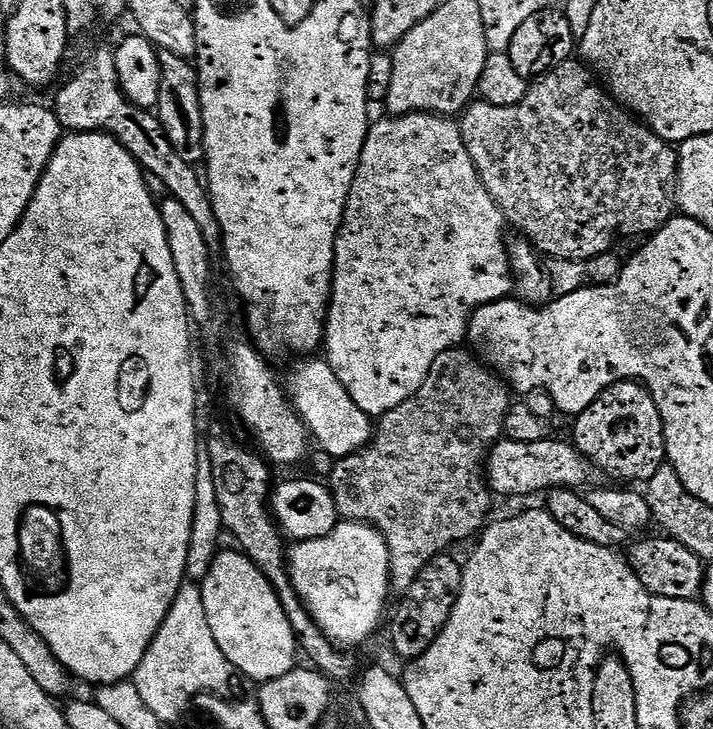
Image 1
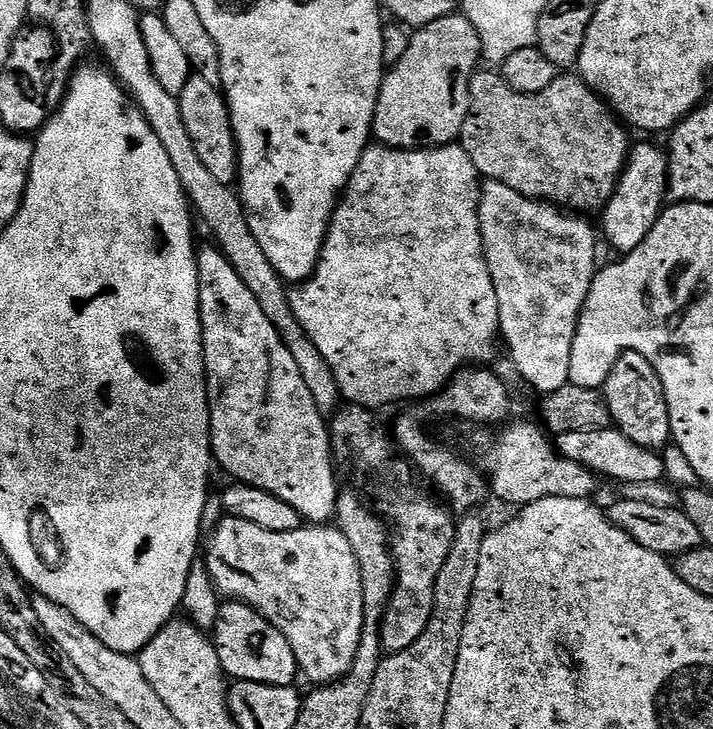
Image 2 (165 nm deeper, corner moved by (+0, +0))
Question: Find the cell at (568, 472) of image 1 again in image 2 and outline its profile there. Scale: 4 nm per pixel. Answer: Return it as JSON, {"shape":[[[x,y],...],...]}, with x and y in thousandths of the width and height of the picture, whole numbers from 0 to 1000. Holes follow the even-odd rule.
{"shape":[[[863,586],[827,590],[822,595],[788,595],[778,599],[780,619],[799,634],[822,639],[837,654],[854,653],[870,667],[886,663],[923,663],[933,657],[930,628],[924,619],[902,615],[878,601]]]}

